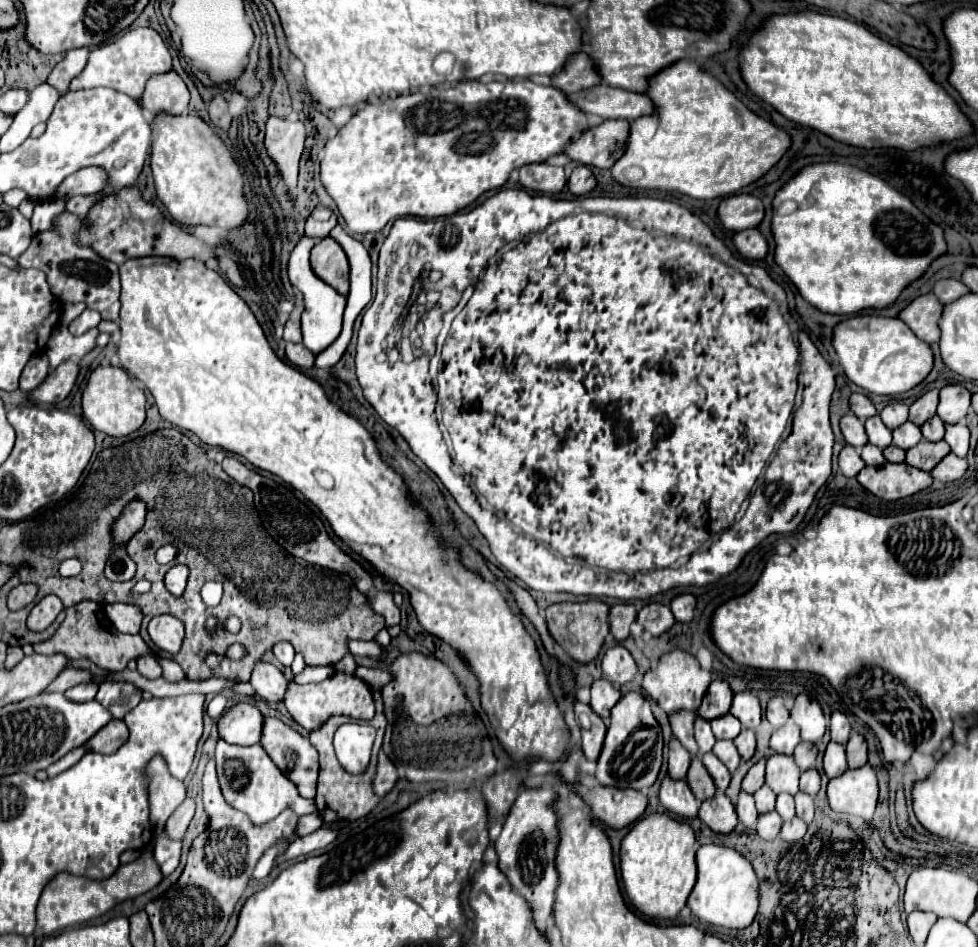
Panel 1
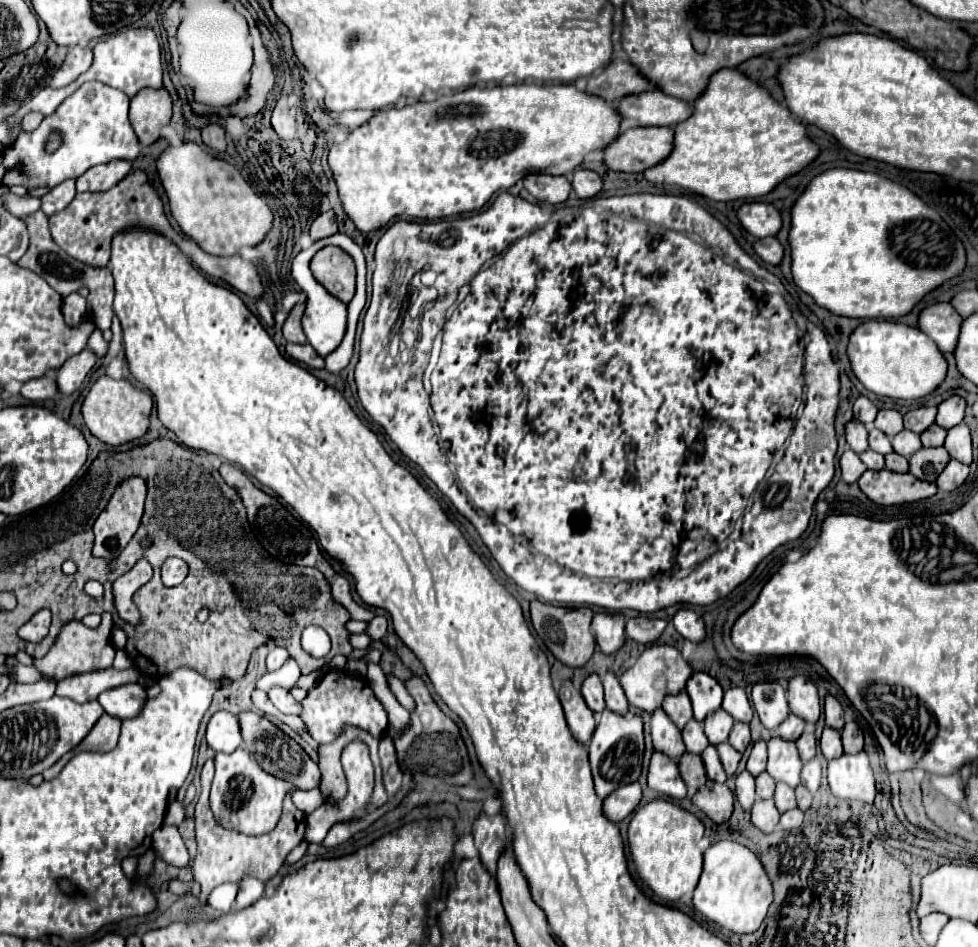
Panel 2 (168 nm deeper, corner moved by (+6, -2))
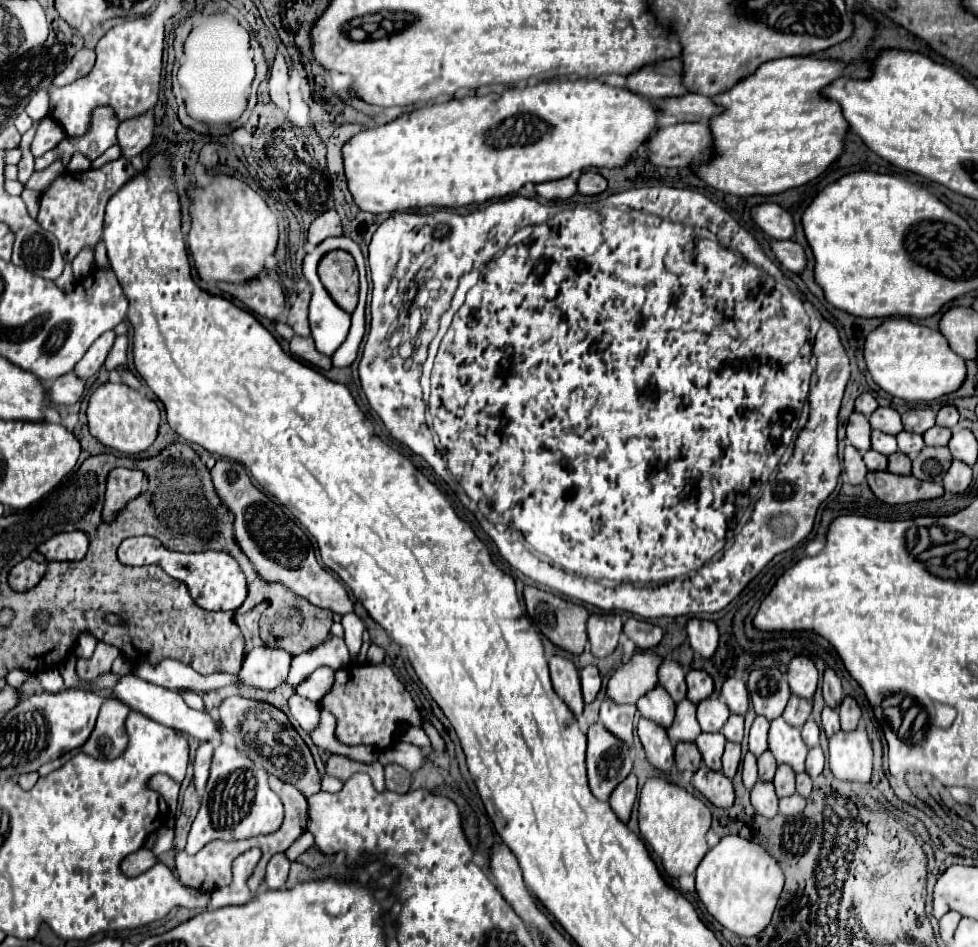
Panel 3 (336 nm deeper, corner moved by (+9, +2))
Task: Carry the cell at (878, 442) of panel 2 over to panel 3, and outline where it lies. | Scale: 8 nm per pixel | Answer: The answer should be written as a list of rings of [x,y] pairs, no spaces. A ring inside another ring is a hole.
[[[873,430],[871,432],[871,448],[889,456],[893,452],[897,452],[897,442],[895,442],[895,436],[889,436],[885,432],[879,432],[879,430]]]

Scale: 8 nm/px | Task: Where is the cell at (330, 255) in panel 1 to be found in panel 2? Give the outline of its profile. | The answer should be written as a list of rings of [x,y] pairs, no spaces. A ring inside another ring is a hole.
[[[336,246],[322,248],[310,264],[314,278],[340,302],[348,304],[354,296],[354,260]]]

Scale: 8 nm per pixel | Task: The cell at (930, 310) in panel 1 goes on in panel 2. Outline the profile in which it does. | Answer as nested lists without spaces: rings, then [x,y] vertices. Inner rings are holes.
[[[944,302],[928,306],[920,314],[920,330],[928,334],[944,354],[954,354],[960,324],[962,316],[954,310],[954,306]]]

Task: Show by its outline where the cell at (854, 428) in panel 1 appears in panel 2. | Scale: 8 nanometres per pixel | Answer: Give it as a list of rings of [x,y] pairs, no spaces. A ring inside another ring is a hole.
[[[854,418],[854,420],[850,420],[850,422],[846,424],[846,440],[848,440],[848,446],[850,446],[856,454],[860,454],[860,452],[864,452],[864,450],[868,448],[868,430],[864,428],[862,422],[858,422],[858,420]]]

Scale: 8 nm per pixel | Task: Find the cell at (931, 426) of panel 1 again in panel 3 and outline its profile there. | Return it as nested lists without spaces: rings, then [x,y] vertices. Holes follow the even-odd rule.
[[[933,426],[931,430],[927,430],[923,434],[923,440],[927,446],[947,446],[949,438],[951,438],[951,430],[949,428],[943,428],[943,426]]]

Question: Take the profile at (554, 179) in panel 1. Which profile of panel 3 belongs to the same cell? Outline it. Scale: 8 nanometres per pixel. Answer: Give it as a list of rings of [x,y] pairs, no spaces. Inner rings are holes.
[[[561,178],[561,180],[553,180],[553,182],[541,182],[535,184],[535,192],[539,196],[543,196],[545,200],[565,200],[571,198],[577,190],[575,178]]]

